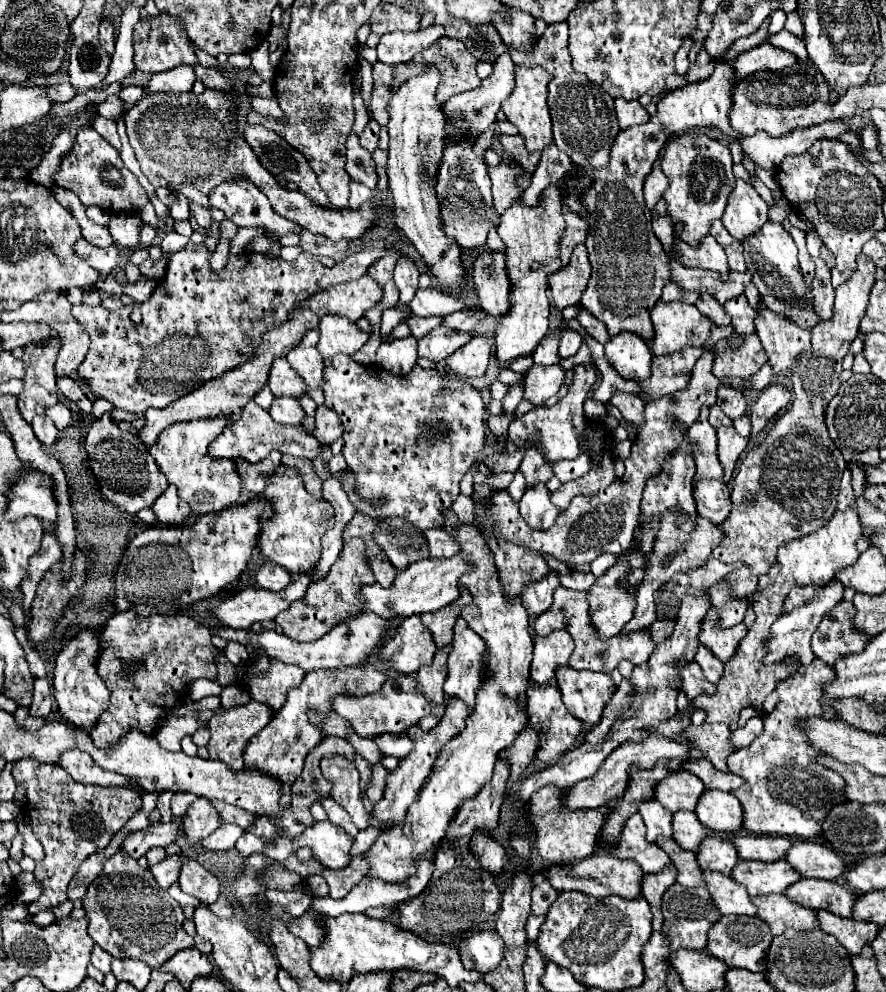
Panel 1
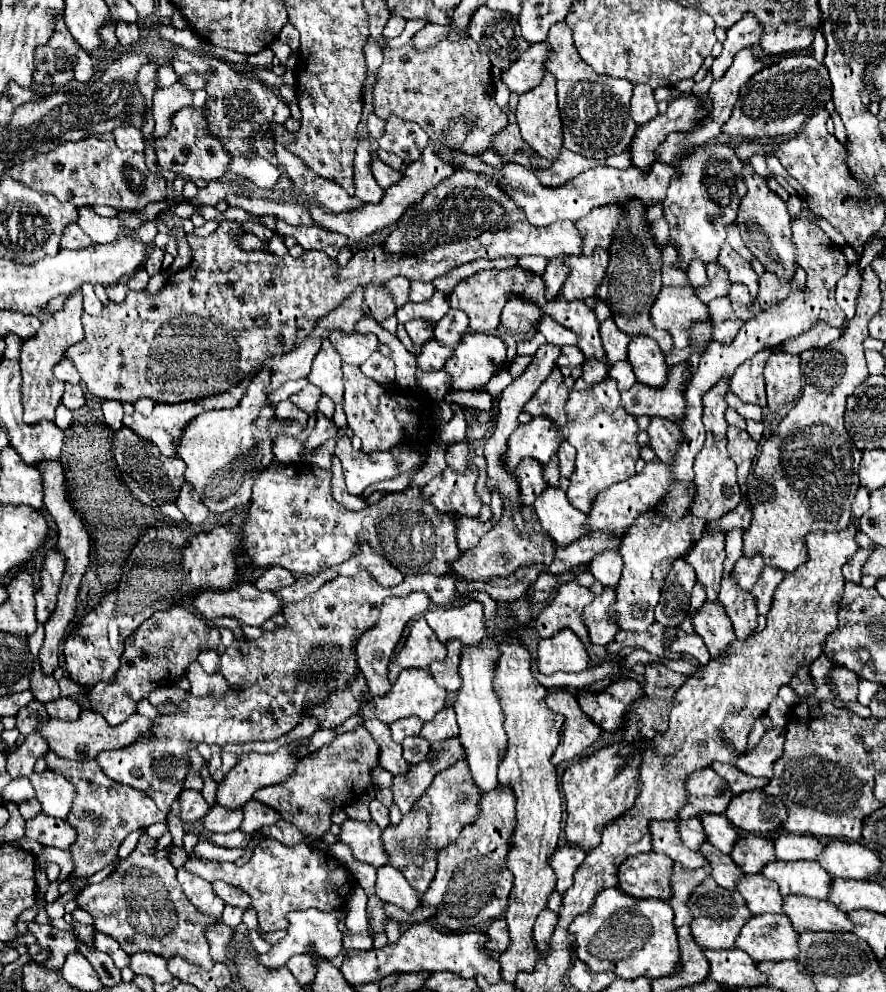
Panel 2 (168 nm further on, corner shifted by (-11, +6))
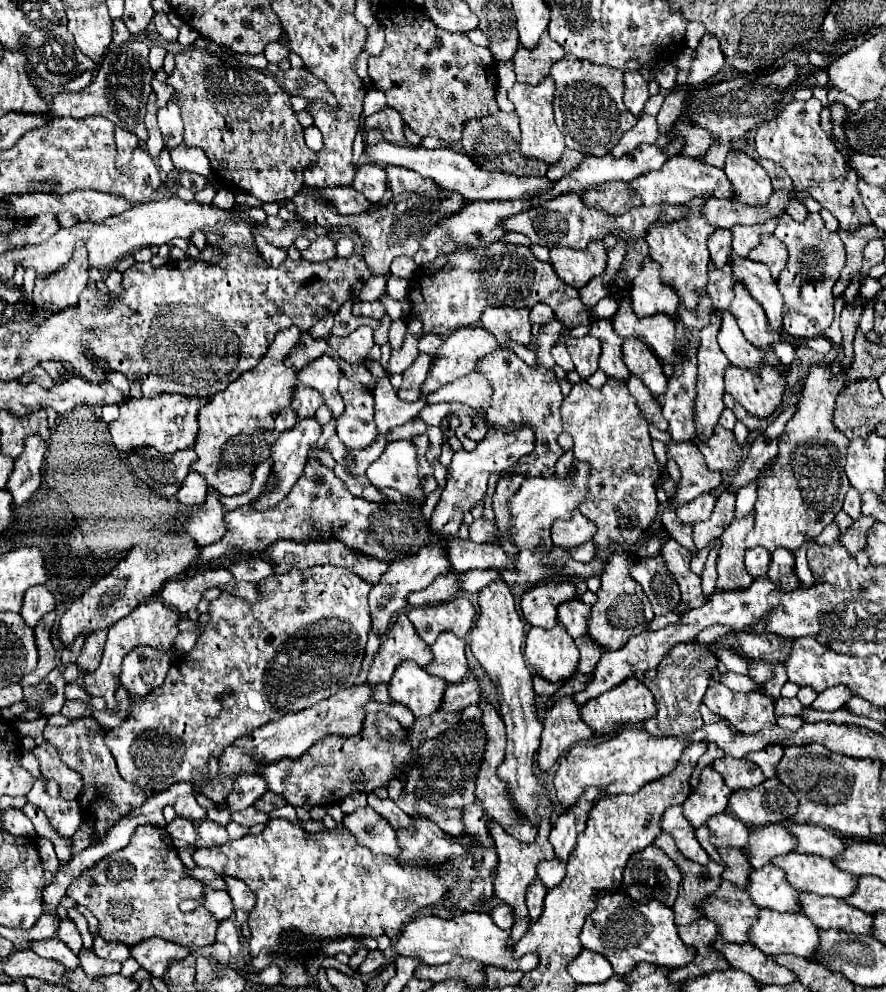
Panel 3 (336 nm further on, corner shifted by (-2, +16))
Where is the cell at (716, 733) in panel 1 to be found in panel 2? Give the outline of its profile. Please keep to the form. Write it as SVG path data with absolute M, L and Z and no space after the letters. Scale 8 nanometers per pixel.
M767 730L751 752L739 756L735 766L749 776L771 778L773 776L771 766L781 754L783 754L783 730Z

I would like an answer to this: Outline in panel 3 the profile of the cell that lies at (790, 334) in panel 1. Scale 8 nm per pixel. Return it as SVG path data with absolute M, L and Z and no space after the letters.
M764 234L764 236L760 238L760 244L750 250L750 256L748 256L748 258L754 260L754 262L766 264L766 266L770 268L772 276L778 278L780 270L784 270L784 266L786 266L788 250L786 250L786 246L784 246L782 242L778 242L776 236Z

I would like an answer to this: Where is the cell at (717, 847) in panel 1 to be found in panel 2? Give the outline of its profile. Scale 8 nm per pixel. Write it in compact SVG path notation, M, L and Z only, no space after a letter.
M759 834L739 838L739 842L735 842L735 846L731 848L729 856L745 874L759 874L769 860L775 860L773 842Z

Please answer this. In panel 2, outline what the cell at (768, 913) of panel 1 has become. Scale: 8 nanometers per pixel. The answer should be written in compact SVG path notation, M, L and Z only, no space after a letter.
M785 896L783 912L797 930L825 930L825 932L849 932L853 924L847 914L827 900L813 900L807 896Z

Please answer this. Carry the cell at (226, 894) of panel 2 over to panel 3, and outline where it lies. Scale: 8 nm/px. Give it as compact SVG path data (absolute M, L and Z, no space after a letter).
M226 878L226 884L228 884L228 894L230 894L232 902L234 902L234 908L250 912L254 908L254 904L256 904L254 892L250 892L250 888L238 878Z

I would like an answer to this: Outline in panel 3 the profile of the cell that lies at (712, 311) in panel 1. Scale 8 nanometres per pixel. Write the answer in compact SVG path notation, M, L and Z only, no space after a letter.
M722 312L722 328L718 334L718 344L722 348L722 352L728 356L728 360L738 366L738 368L746 368L750 372L760 372L760 366L766 364L764 352L760 352L758 348L754 348L742 334L742 330L738 328L736 318L730 312Z

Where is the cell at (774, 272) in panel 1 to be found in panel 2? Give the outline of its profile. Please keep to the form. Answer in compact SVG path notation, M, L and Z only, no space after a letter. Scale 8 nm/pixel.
M751 166L743 168L743 176L747 184L747 194L741 198L737 222L743 242L753 252L753 256L765 266L767 272L775 272L777 278L791 278L791 274L795 274L797 258L795 246L791 242L791 214L787 210L787 202L783 202L775 192L771 192L765 180L755 174Z

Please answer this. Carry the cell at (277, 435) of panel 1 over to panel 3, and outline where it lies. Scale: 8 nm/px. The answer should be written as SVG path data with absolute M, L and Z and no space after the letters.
M410 440L392 442L368 468L366 476L378 488L394 488L414 500L426 500L426 494L420 488L416 446Z

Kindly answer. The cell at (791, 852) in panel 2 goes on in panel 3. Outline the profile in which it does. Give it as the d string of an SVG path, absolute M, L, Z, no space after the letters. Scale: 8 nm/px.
M792 824L788 830L798 838L800 854L836 858L846 848L846 838L842 838L826 828L818 828L814 824Z

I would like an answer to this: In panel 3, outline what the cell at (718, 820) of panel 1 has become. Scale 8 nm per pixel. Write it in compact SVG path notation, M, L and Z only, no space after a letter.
M772 778L758 788L732 792L728 808L748 826L768 826L792 818L798 798L778 778Z

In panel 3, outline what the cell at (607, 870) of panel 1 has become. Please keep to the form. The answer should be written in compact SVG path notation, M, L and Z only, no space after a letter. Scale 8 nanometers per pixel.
M648 846L630 856L624 868L622 890L638 902L658 900L672 906L682 882L680 868L658 848Z

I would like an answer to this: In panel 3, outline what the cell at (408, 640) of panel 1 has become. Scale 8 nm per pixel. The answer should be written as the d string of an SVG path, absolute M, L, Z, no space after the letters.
M400 614L392 628L388 630L384 642L380 644L380 650L376 652L370 672L368 672L368 684L380 684L390 682L394 670L404 660L414 660L418 666L426 666L432 660L432 650L418 638L414 626L406 618L406 614Z

